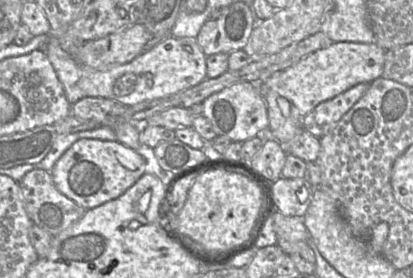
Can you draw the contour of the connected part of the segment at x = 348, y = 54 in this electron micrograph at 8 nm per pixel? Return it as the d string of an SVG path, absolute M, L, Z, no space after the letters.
M333 42L295 65L274 73L265 83L270 90L289 100L305 117L320 103L336 97L359 83L371 83L383 72L385 50L375 43Z

